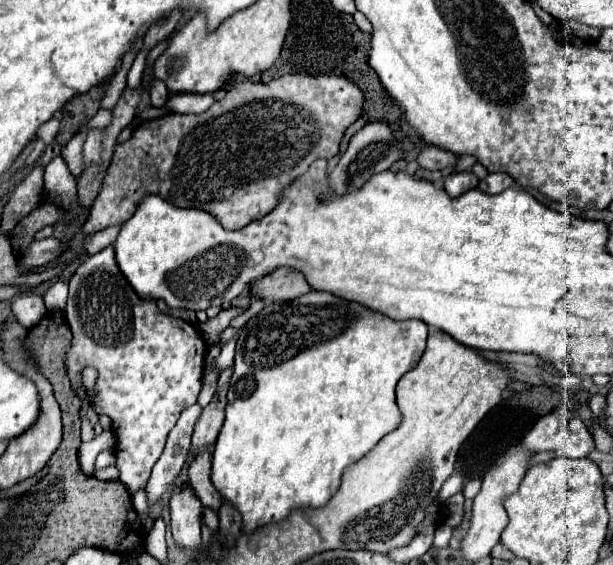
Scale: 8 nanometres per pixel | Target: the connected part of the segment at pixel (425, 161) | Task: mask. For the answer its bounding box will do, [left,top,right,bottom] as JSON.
[417,147,457,169]

